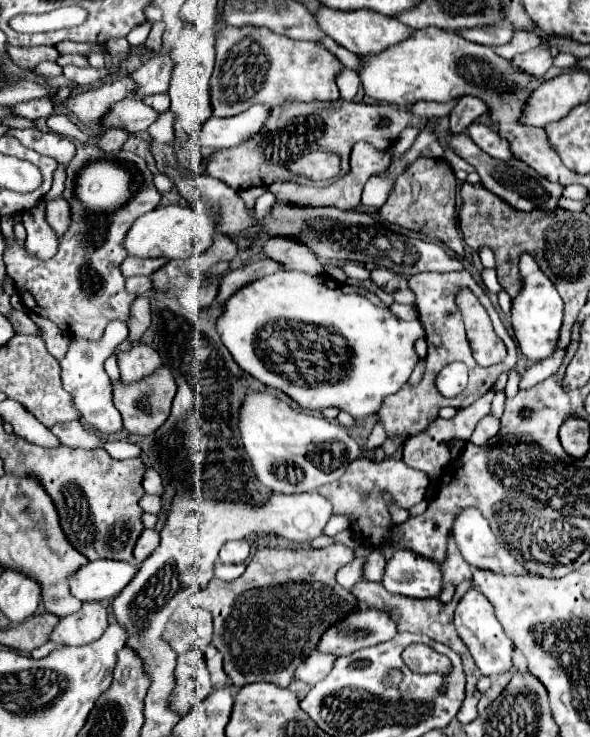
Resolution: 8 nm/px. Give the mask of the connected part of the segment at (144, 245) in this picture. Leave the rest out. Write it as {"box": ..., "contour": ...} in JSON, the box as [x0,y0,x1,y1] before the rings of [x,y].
{"box":[124,199,218,259],"contour":[[[202,199],[198,205],[166,205],[148,211],[146,215],[138,217],[124,239],[124,247],[128,255],[142,255],[142,257],[168,257],[168,259],[188,259],[192,255],[204,253],[216,235],[218,223],[218,209],[208,207]]]}

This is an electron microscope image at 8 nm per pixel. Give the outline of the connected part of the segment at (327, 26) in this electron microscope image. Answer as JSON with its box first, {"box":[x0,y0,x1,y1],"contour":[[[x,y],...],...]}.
{"box":[316,7,412,55],"contour":[[[320,7],[318,15],[316,15],[320,29],[324,33],[328,33],[338,45],[346,47],[348,51],[356,53],[356,55],[372,55],[372,53],[380,53],[386,47],[392,47],[396,43],[402,43],[404,39],[412,37],[412,29],[406,27],[404,23],[400,23],[398,19],[388,19],[386,15],[376,15],[374,11],[332,11],[328,7]]]}

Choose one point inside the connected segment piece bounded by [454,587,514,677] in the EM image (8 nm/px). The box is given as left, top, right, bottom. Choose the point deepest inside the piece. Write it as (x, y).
(477, 626)

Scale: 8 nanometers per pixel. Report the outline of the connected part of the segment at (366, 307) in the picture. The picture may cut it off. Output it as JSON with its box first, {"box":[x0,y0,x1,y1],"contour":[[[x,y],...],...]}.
{"box":[216,271,424,419],"contour":[[[276,271],[272,275],[266,275],[246,287],[242,287],[240,291],[236,291],[230,301],[226,303],[226,309],[224,313],[220,315],[218,323],[216,323],[216,329],[224,341],[224,345],[228,347],[228,351],[232,353],[234,361],[246,371],[250,373],[252,377],[256,377],[260,383],[272,387],[272,389],[278,389],[282,393],[286,393],[288,397],[292,397],[302,409],[308,409],[308,411],[322,411],[326,407],[334,407],[338,411],[346,411],[350,413],[354,419],[368,419],[368,417],[374,417],[380,407],[382,407],[382,401],[384,397],[400,391],[400,387],[408,381],[414,365],[418,363],[418,355],[414,351],[414,343],[416,339],[424,337],[424,327],[422,323],[416,319],[416,321],[402,321],[398,319],[390,307],[378,307],[374,303],[370,303],[364,295],[358,295],[358,293],[344,293],[342,287],[330,279],[328,275],[304,275],[300,271]]]}

